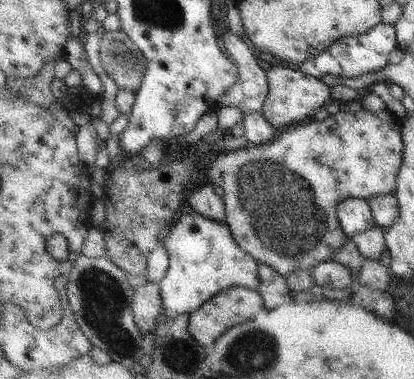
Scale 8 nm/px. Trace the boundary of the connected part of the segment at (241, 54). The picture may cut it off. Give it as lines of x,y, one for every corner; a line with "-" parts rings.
230,30
224,34
222,42
226,42
230,54
240,64
240,77
234,88
219,101
220,109
240,108
246,116
255,112
263,112
271,93
271,82
268,71
258,62
259,57
250,49
246,40

